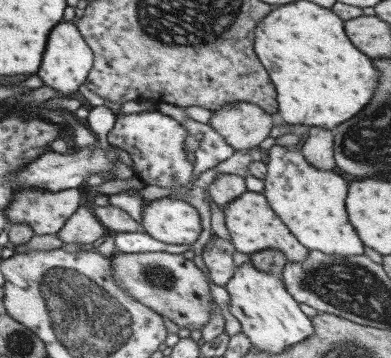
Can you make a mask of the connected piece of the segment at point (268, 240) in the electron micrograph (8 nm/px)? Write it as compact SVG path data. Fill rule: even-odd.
M244 191L239 197L227 202L221 211L231 244L236 251L242 254L249 256L264 249L276 249L284 254L288 262L300 262L309 251L305 246L300 245L284 223L276 218L276 214L268 206L262 193Z

